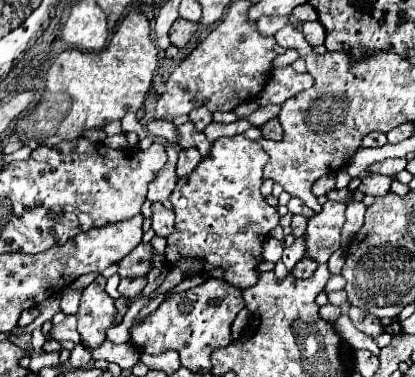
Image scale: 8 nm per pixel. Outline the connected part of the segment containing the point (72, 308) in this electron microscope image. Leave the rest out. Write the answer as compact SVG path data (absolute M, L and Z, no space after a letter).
M65 290L61 294L61 312L75 314L79 306L79 298L81 298L81 290Z

